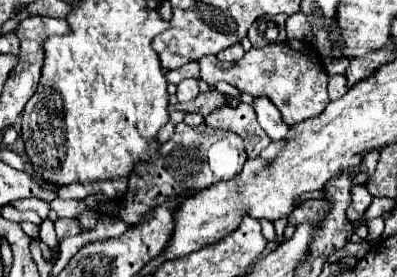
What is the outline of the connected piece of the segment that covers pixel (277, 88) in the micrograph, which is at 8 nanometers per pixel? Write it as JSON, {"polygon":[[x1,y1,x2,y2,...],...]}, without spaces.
{"polygon":[[287,39,285,43,273,43,269,47,251,49,237,63,223,63,215,55,207,55,205,59,199,59,199,65,203,81,207,81,209,85,227,81,243,93,249,93,253,97,267,97,281,111,283,121,289,125,321,115,329,103,329,75,321,63,321,57,311,43,299,39]]}

